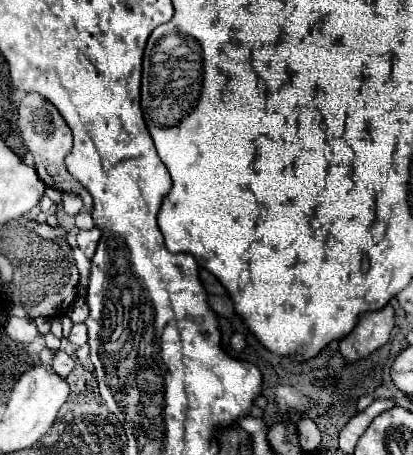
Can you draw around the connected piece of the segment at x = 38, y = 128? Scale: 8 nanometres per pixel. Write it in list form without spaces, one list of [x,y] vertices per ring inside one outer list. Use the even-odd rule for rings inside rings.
[[[27,94],[21,100],[17,110],[19,110],[19,120],[17,120],[19,122],[19,130],[21,130],[21,136],[25,140],[25,146],[29,148],[29,152],[35,158],[35,170],[37,170],[39,178],[47,186],[79,194],[83,204],[85,204],[83,208],[91,210],[91,204],[93,204],[91,194],[67,172],[67,166],[65,166],[65,154],[71,150],[71,128],[67,126],[67,122],[59,114],[59,110],[49,100],[45,100],[39,94]]]

